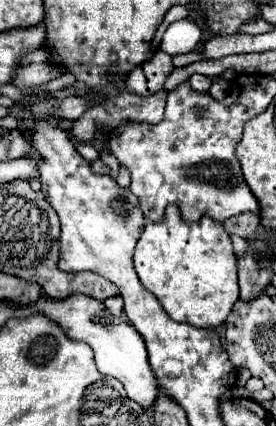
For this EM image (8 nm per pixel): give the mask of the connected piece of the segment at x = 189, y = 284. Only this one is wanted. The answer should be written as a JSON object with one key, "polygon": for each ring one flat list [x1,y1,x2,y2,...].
{"polygon":[[172,205,166,209,164,221,144,227,134,251,134,269,142,285,156,295,174,321,184,321,198,329,220,327,238,301,236,255,222,223,210,217,184,223,180,211]]}

